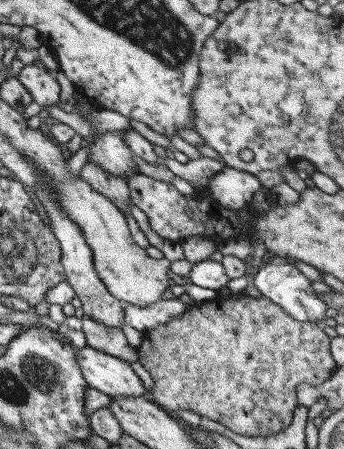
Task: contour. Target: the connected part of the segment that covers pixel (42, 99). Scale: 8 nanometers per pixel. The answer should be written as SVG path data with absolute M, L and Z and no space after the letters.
M39 64L24 65L16 77L31 96L31 99L45 108L58 102L58 86L53 74Z

